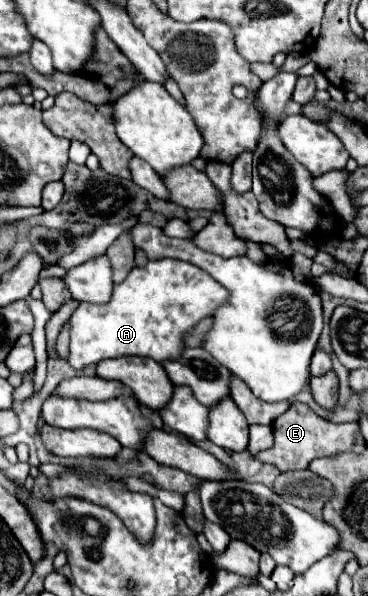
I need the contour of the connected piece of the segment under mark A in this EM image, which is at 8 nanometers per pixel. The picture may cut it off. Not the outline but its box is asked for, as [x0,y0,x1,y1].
[68,258,228,370]

